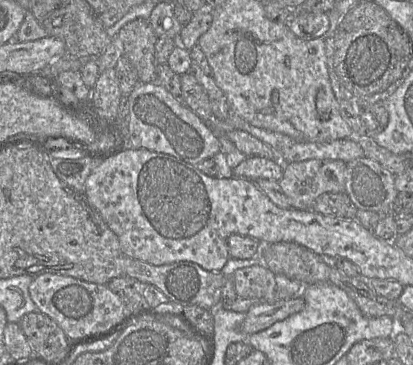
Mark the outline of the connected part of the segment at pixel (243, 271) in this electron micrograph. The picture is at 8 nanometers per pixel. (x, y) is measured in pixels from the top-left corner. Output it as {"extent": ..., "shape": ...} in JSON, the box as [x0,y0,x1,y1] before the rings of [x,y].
{"extent":[232,265,277,303],"shape":[[[254,265],[238,269],[232,280],[239,298],[266,303],[277,301],[275,274],[265,266]]]}

